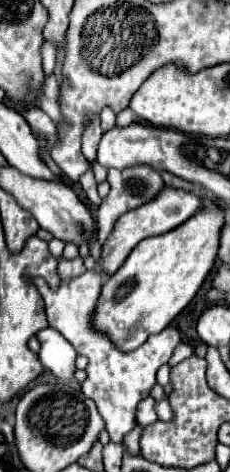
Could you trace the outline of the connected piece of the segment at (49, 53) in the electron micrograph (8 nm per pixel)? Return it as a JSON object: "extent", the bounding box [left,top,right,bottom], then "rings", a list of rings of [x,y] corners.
{"extent":[42,42,56,74],"rings":[[[44,42],[44,50],[42,50],[42,64],[44,64],[44,72],[52,74],[56,58],[54,58],[54,46],[50,46],[50,42]]]}

